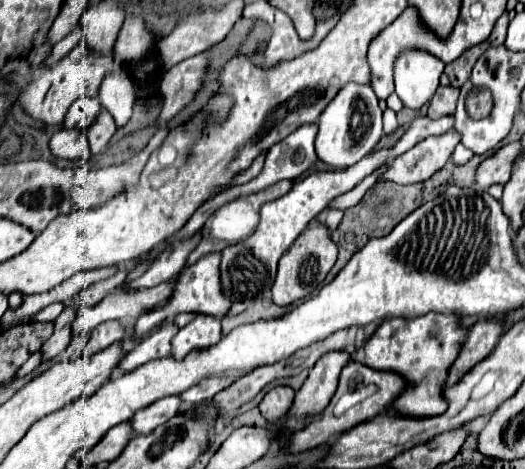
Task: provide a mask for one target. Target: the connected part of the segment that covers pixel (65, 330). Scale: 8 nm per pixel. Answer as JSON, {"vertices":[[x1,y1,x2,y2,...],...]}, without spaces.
{"vertices":[[70,305,64,307,64,311,58,315,58,319,54,321,54,335,44,343,42,351,44,351,44,359,52,359,58,353,62,353,70,339,72,339,72,321,76,317,78,309,70,309]]}

